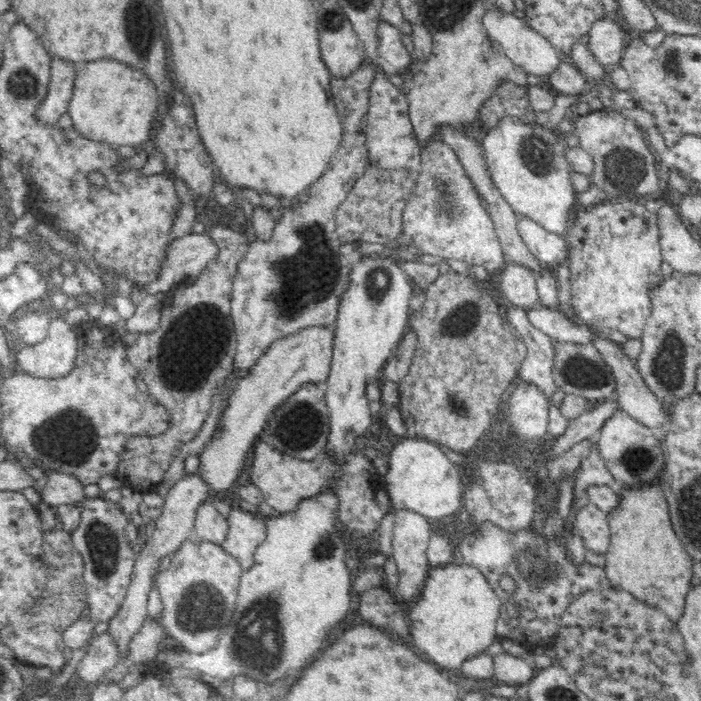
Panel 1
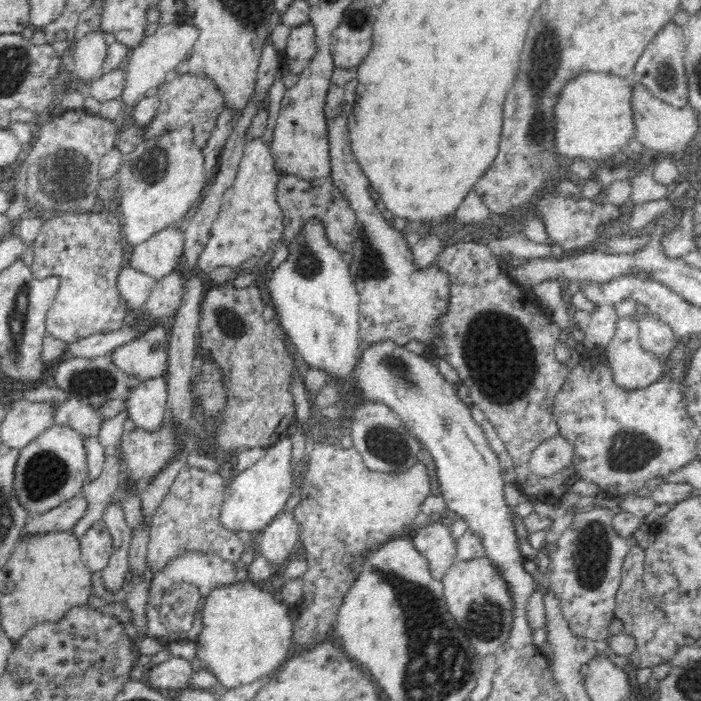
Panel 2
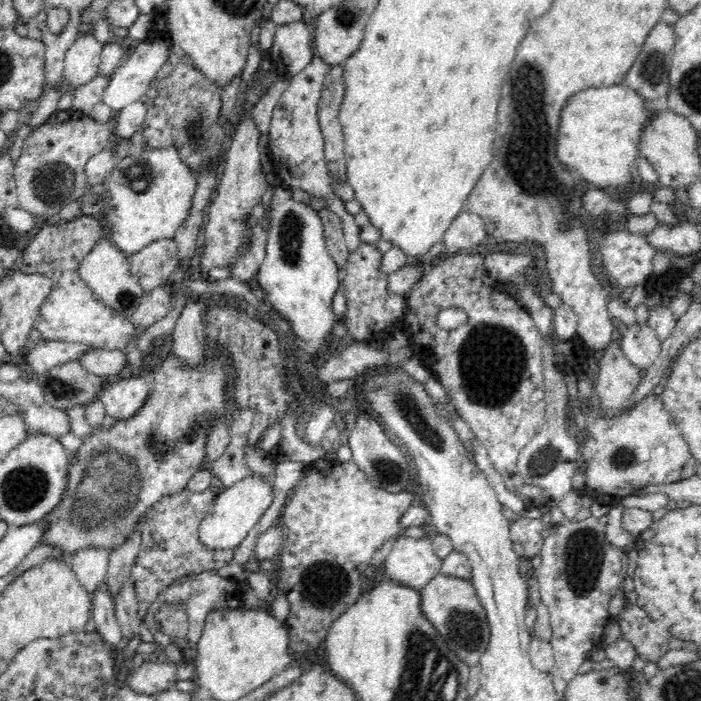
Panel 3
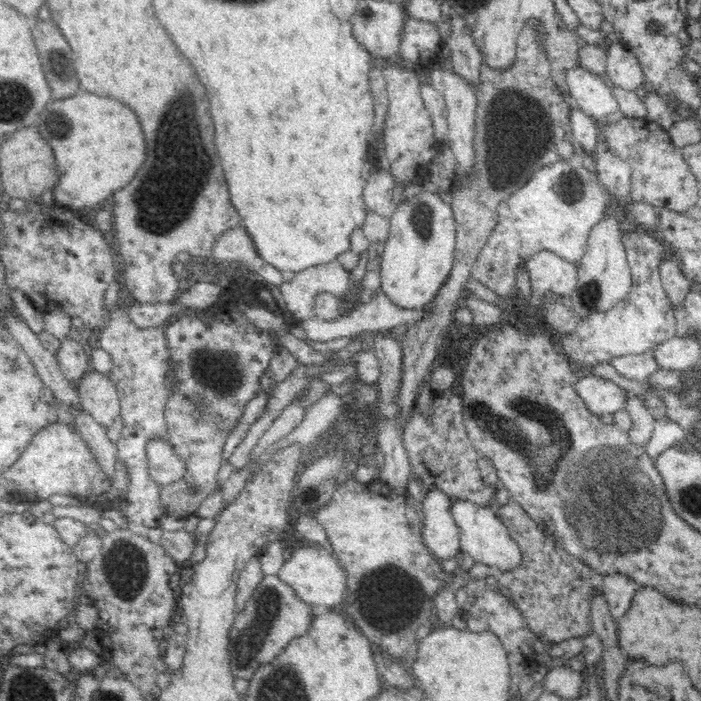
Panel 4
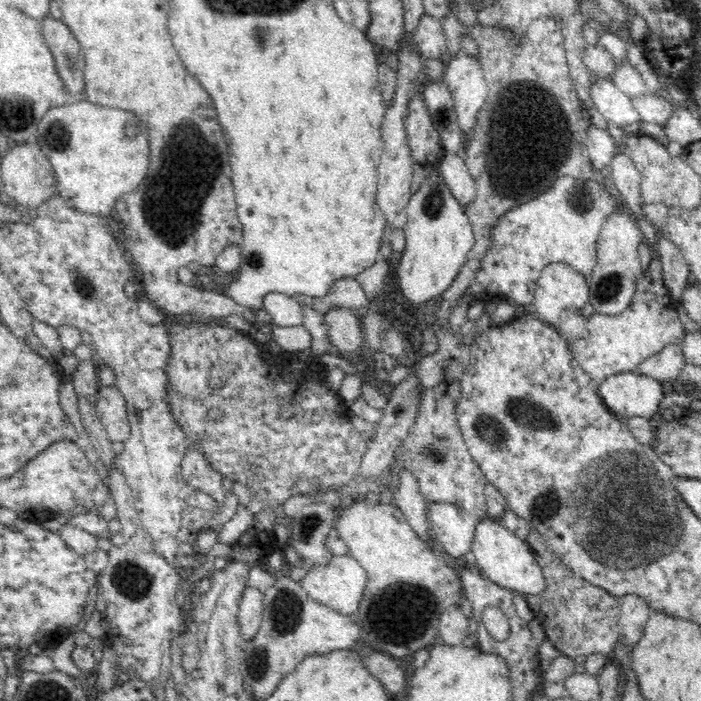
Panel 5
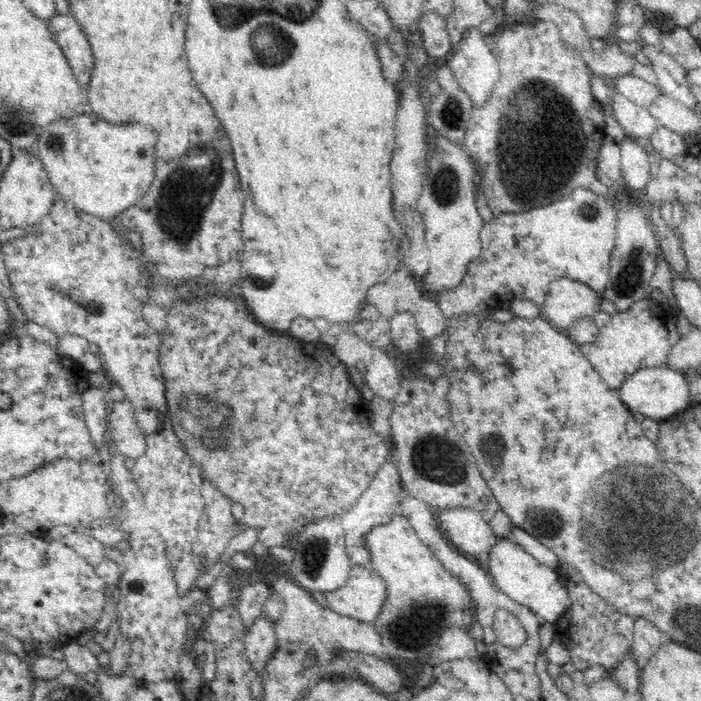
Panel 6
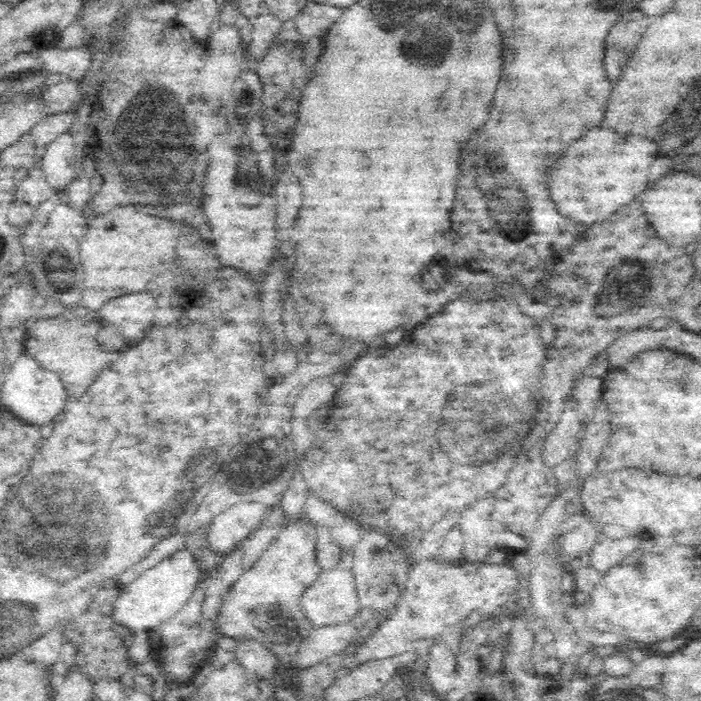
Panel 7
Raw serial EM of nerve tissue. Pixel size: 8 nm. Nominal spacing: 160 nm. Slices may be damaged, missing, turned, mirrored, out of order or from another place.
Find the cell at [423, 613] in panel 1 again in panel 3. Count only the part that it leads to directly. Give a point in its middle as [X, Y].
[239, 650]

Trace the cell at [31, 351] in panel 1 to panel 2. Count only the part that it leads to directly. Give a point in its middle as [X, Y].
[632, 368]

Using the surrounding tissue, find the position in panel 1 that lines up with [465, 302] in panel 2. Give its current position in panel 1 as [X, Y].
[235, 302]

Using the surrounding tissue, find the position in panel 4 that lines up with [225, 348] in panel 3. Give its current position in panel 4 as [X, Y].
[475, 348]

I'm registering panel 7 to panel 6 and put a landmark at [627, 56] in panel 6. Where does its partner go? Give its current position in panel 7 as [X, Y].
[73, 56]

